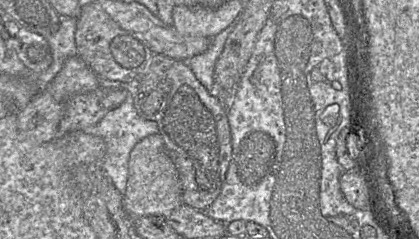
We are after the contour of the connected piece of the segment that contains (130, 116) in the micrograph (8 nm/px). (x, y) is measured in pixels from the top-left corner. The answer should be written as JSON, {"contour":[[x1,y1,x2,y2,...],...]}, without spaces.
{"contour":[[131,99,123,102,118,108,108,111,92,130,92,133,100,136,106,144,106,153,101,161,101,167,123,197,127,189,131,151,138,142,150,135,158,134,158,132,158,124,141,118]]}

